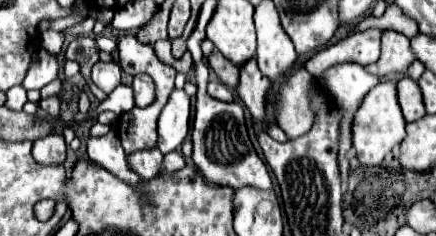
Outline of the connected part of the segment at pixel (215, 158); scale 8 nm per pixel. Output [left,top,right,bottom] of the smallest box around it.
[193,84,271,190]

